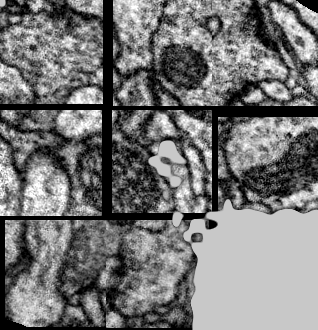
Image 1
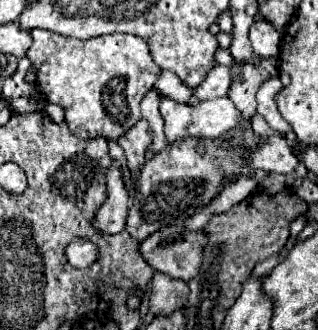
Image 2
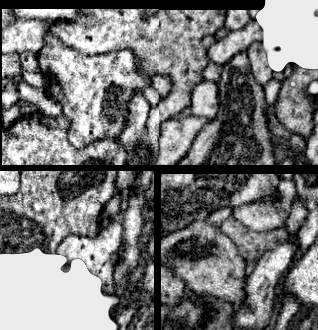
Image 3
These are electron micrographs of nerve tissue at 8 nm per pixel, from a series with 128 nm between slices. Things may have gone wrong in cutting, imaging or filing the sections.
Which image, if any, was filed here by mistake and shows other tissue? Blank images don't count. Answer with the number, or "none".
none

